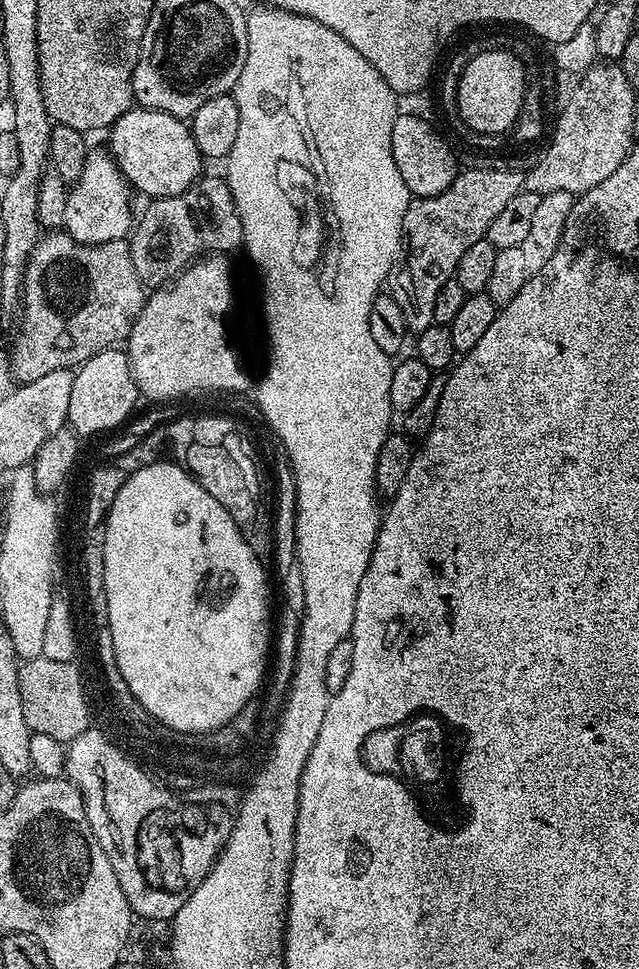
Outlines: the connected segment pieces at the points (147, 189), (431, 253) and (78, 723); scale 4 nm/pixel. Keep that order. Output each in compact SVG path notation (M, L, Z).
M133 106L112 125L110 135L112 159L129 185L137 193L145 192L148 198L181 196L202 175L200 151L192 137L191 127L181 117Z
M511 167L465 168L457 171L454 182L442 194L413 198L402 222L402 259L390 276L390 295L402 306L409 333L426 330L434 318L434 298L447 280L456 275L458 258L474 242L485 239L490 222L498 218L502 206L524 187L524 176Z
M41 655L35 660L23 661L20 669L22 690L22 714L26 714L29 732L50 734L71 742L90 727L90 696L86 691L86 680L80 677L75 663L48 660Z

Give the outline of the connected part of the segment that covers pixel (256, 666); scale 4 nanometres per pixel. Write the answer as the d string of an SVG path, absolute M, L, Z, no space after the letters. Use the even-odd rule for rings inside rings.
M155 462L152 465L146 466L137 472L127 473L125 482L121 486L117 496L114 498L111 507L107 511L107 521L104 525L105 540L104 540L104 585L106 586L106 606L108 607L108 622L109 634L114 642L114 658L117 660L118 670L122 674L122 678L126 680L126 684L130 688L131 694L138 700L145 711L148 712L149 717L157 724L164 724L166 722L175 722L176 728L216 728L219 720L228 724L237 714L241 712L244 706L254 700L255 692L261 688L266 680L266 668L264 672L264 663L269 663L270 660L270 641L274 636L274 604L272 608L272 600L268 597L268 576L266 573L266 565L259 561L259 556L251 549L250 543L240 532L238 526L235 525L234 518L226 512L226 507L221 503L216 502L199 484L199 482L188 472L187 468L176 464L162 464L163 462Z

